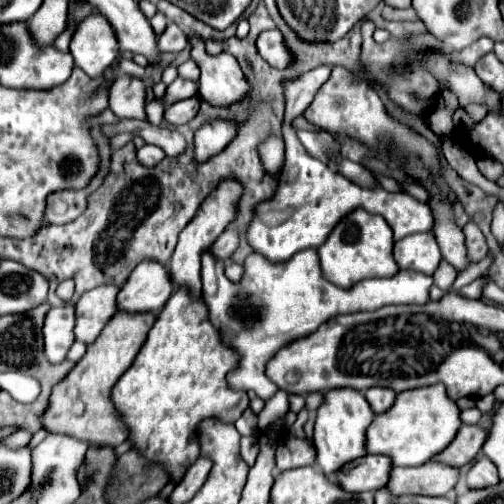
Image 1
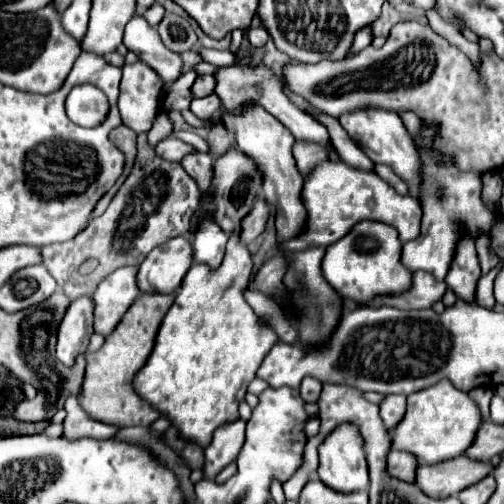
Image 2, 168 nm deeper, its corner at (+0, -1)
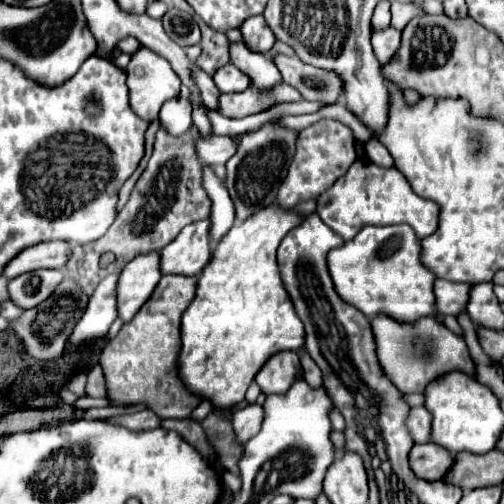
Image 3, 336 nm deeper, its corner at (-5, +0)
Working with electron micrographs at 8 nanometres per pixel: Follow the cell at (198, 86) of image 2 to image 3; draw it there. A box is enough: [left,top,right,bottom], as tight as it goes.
[214,63,250,93]

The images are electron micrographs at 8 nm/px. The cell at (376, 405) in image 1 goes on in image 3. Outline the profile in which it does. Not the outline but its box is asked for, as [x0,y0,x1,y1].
[408,407,430,443]

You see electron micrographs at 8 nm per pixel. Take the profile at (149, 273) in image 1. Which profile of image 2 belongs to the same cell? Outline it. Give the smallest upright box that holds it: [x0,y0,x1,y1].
[137,236,193,294]

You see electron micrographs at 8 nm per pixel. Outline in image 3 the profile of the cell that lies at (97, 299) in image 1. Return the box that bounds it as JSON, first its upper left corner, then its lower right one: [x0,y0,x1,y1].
[118,251,160,323]

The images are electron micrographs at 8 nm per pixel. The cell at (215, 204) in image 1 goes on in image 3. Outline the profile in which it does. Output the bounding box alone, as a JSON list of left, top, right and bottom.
[226,119,298,221]

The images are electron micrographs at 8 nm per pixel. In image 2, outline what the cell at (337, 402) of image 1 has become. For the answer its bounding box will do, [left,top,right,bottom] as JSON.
[317,424,369,492]

